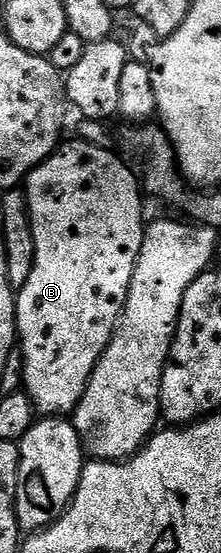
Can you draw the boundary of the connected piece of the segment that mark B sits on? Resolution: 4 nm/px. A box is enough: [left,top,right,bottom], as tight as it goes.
[16,140,146,418]

